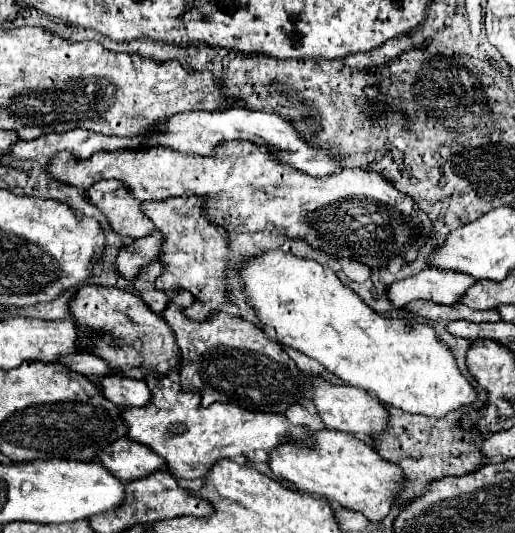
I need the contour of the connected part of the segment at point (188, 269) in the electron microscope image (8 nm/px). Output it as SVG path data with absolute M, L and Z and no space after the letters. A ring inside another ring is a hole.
M180 196L162 202L144 202L142 210L152 218L160 234L164 236L162 258L168 268L164 276L158 278L158 288L166 290L188 290L194 294L196 302L186 314L192 320L206 322L206 318L218 312L224 304L230 304L230 282L226 276L226 260L230 258L228 234L220 230L218 224L206 220L208 212L204 206L204 198L198 196Z

